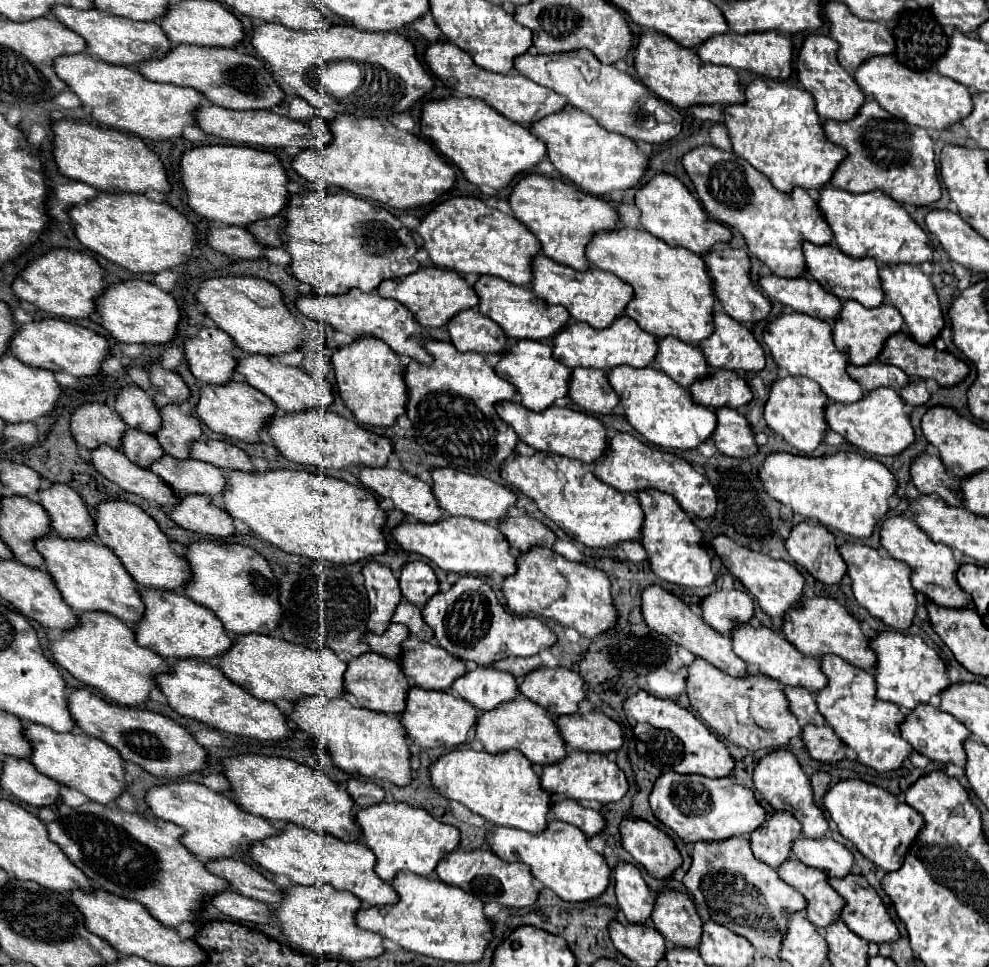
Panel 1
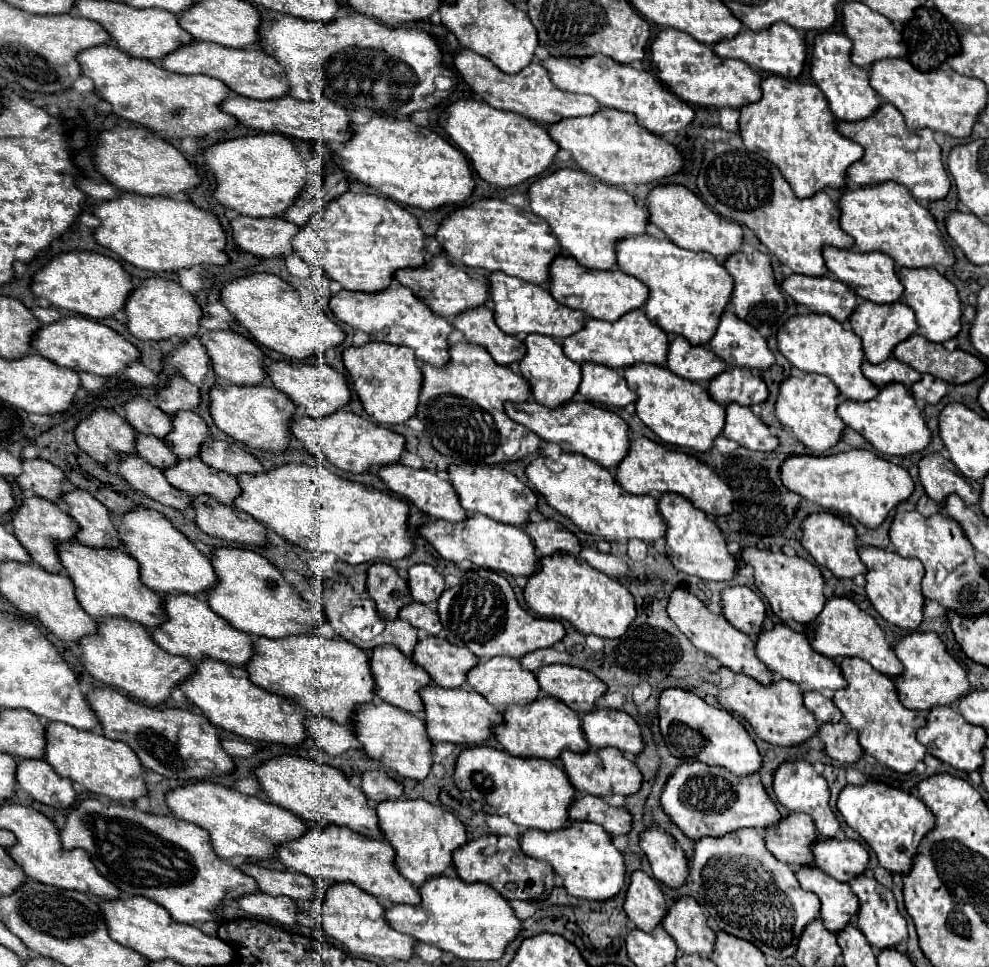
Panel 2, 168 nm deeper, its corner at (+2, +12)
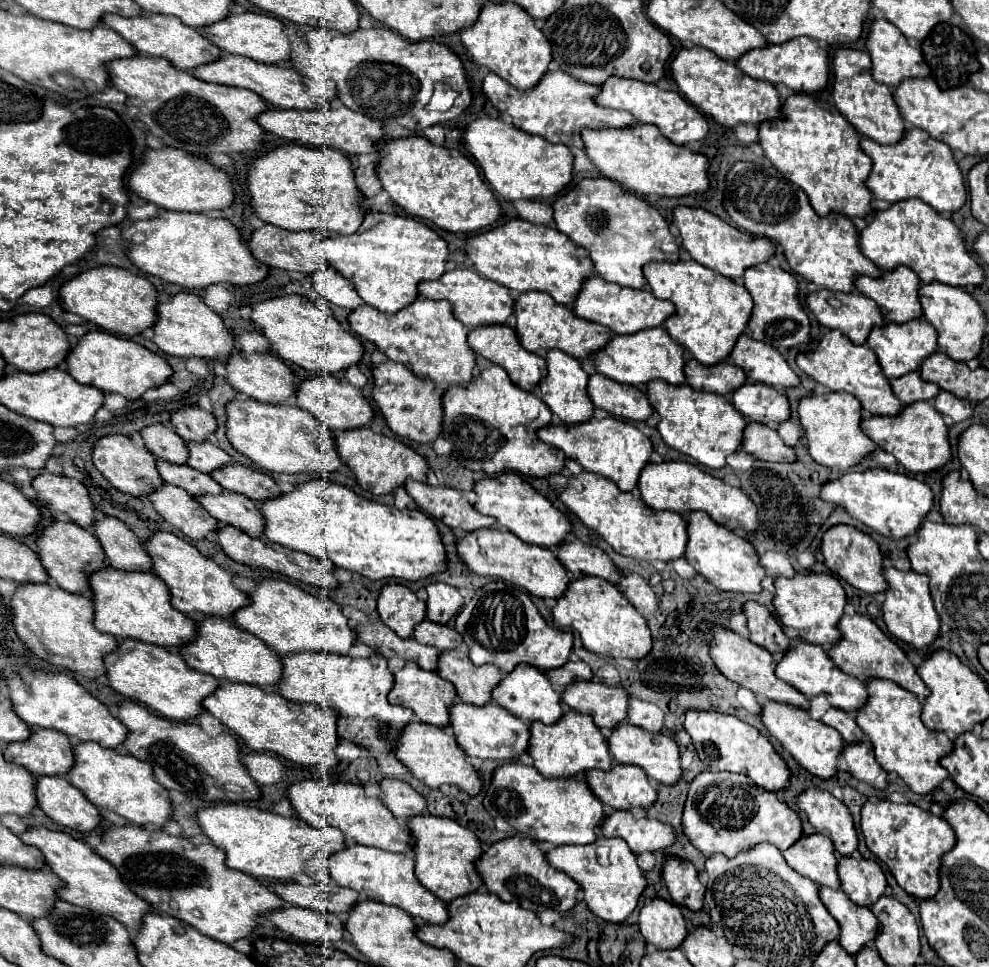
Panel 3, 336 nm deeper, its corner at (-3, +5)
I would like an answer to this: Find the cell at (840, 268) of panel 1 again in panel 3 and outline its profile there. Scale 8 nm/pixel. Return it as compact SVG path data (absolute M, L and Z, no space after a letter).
M908 267L884 271L880 277L856 277L854 289L876 301L886 321L904 323L922 315L918 301L918 275Z

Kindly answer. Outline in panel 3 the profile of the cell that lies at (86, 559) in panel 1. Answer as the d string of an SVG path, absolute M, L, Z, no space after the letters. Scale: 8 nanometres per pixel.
M102 567L88 579L90 599L94 603L94 625L98 631L114 637L130 637L162 647L182 647L196 635L196 625L190 617L170 605L168 587L150 571L130 573L116 571L114 567Z

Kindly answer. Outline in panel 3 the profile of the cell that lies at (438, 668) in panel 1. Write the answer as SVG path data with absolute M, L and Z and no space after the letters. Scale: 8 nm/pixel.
M460 649L442 651L438 657L436 673L456 687L458 701L484 705L490 701L492 689L500 683L502 675L492 665L472 665L468 655Z

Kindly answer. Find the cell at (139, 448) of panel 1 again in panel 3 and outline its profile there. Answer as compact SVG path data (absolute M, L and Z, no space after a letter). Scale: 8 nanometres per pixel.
M158 459L156 467L158 467L158 473L164 479L164 483L178 485L178 487L186 489L190 495L200 495L200 493L218 495L218 493L222 493L222 487L210 475L204 475L188 465L172 465L172 463L164 463L162 459Z

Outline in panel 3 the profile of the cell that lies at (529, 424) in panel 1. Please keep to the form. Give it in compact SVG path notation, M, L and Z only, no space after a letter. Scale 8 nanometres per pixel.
M592 417L576 425L548 425L538 429L538 439L562 449L568 459L574 459L586 471L612 479L622 491L632 491L636 487L638 475L644 463L650 461L650 453L652 453L650 439L634 425L624 423L616 417L606 417L606 419Z

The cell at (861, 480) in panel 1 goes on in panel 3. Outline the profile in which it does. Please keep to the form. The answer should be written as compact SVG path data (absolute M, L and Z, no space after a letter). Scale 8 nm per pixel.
M864 469L844 473L842 477L828 481L824 487L820 487L820 497L842 507L848 515L852 515L872 531L888 539L900 539L918 531L926 513L932 509L934 495L926 483L902 473L894 473L888 469Z

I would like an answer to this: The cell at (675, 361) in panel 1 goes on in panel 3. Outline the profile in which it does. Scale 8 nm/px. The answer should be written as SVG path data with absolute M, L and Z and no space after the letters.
M688 359L684 367L686 383L696 387L696 391L712 391L718 395L732 393L740 385L744 385L746 375L740 367L730 365L728 361L720 361L716 365L702 365L696 359Z

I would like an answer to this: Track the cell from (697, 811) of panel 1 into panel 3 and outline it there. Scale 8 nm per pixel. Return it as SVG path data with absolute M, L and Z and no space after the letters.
M702 771L690 783L682 829L700 853L722 853L726 857L736 857L740 851L752 849L758 843L772 843L784 851L802 837L800 817L782 803L774 791L756 787L748 775L720 771Z

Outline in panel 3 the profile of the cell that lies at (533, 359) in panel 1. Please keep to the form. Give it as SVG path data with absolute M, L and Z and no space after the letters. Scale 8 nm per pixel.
M548 351L546 355L546 363L548 363L548 375L540 381L540 399L550 407L552 413L556 413L560 417L562 423L570 425L570 423L582 423L588 421L592 417L592 401L586 393L586 381L588 381L588 373L582 369L578 359L572 359L570 355L564 355L562 351Z

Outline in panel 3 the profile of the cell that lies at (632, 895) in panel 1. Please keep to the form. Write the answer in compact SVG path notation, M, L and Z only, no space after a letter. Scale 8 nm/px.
M654 897L650 903L642 905L638 925L644 939L656 949L680 947L686 937L686 925L680 907L660 897Z

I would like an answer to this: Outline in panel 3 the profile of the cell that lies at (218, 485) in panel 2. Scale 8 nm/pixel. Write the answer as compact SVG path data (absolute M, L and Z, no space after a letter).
M222 491L220 495L198 495L196 501L220 523L234 525L254 537L260 537L264 531L264 521L262 521L260 509L246 495Z

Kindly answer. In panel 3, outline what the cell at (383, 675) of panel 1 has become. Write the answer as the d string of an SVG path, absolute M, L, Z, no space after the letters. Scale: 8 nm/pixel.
M406 661L400 671L394 673L394 687L388 693L388 701L394 705L402 705L406 709L412 709L416 721L436 725L436 727L446 727L448 725L448 707L454 703L456 691L454 685L434 671L424 671L416 663Z

